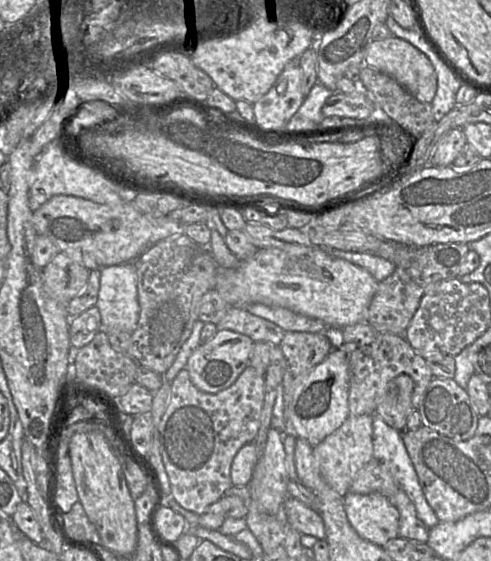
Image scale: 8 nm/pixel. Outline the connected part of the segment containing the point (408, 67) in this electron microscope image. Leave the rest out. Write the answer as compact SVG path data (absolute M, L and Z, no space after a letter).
M389 37L373 41L367 48L364 64L392 78L409 91L418 101L431 103L437 91L437 74L430 59L411 43Z

